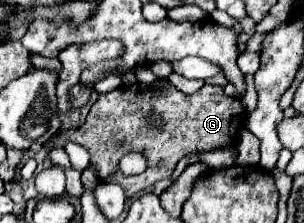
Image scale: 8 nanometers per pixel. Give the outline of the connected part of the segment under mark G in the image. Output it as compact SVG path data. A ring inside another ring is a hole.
M168 81L156 85L134 83L128 87L120 87L108 95L100 95L98 101L92 105L84 125L56 133L44 143L44 147L66 147L68 141L86 147L90 153L90 163L98 173L98 179L118 183L122 185L126 197L134 197L146 187L152 187L156 181L168 179L176 169L176 163L184 155L192 151L218 151L236 145L244 119L246 111L242 101L228 97L218 85L204 85L200 91L186 95ZM148 113L160 115L160 133L148 133L148 127L144 123L144 117ZM130 151L140 151L146 155L148 169L142 175L124 177L118 171L118 161Z

